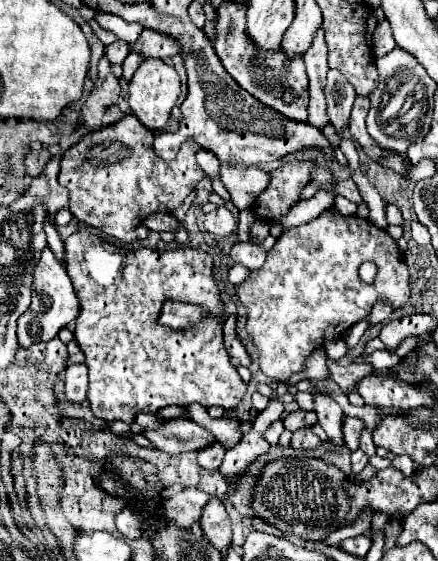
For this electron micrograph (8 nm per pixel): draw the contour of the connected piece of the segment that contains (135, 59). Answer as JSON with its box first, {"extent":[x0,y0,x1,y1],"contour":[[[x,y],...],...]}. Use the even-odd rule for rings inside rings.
{"extent":[123,52,143,80],"contour":[[[131,52],[123,62],[123,80],[131,80],[133,72],[139,68],[141,62],[143,62],[143,56],[139,56],[139,52]]]}

